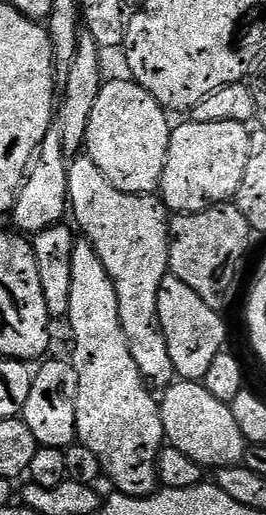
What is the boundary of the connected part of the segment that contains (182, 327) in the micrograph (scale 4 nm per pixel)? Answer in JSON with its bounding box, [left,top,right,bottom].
[159,273,226,381]

